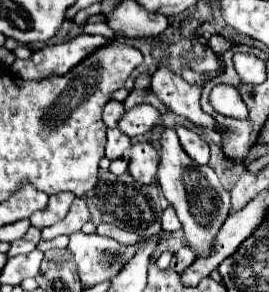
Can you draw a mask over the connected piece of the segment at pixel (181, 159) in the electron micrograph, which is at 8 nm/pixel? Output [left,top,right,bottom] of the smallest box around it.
[156,129,230,257]

